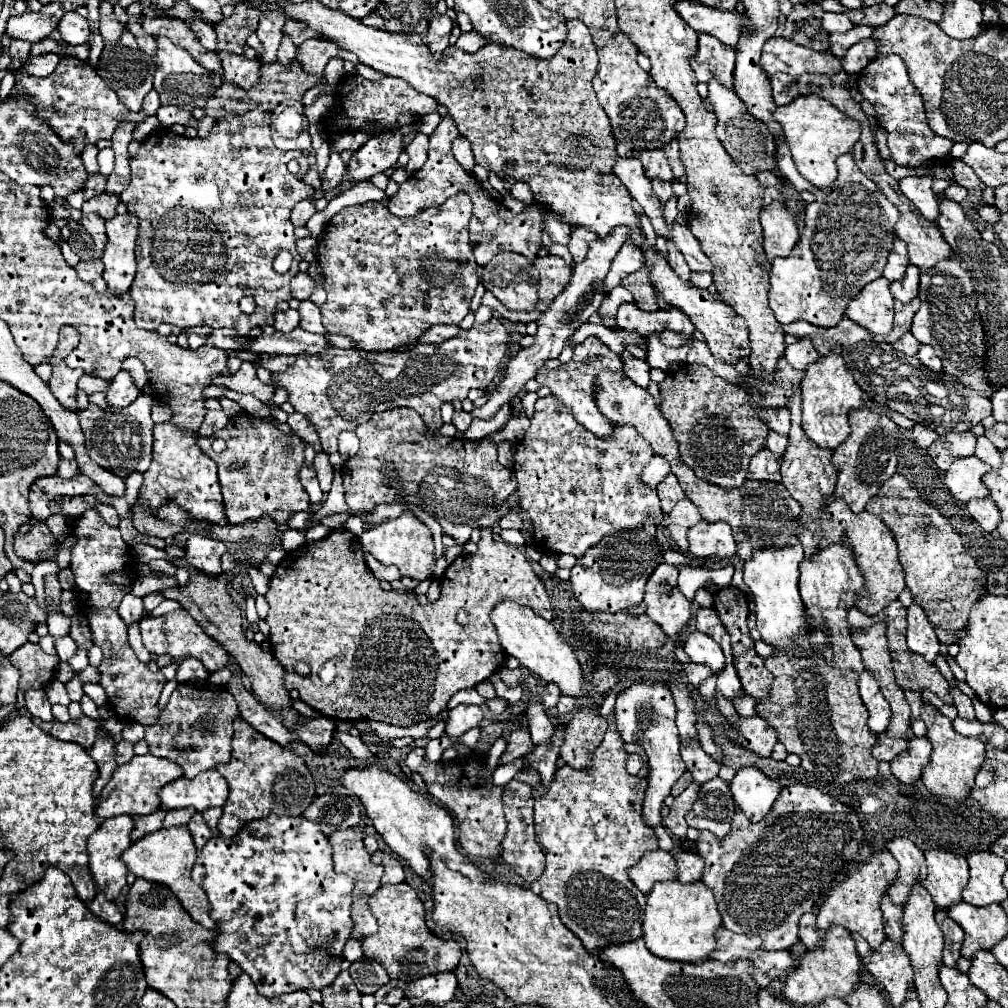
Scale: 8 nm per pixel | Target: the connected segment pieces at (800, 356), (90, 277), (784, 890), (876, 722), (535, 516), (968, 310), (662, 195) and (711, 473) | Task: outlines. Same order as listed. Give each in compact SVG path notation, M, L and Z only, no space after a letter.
M807 336L799 338L795 344L787 346L787 350L785 350L785 360L797 370L805 370L817 358L819 358L819 352L815 350L815 346L811 344L811 340Z
M81 260L75 266L75 270L83 282L93 282L95 278L103 274L103 262L101 260Z
M791 784L787 788L781 790L779 798L775 800L773 808L769 810L769 814L759 822L759 824L751 824L741 812L737 812L733 816L733 822L731 822L731 834L727 838L717 838L713 836L711 832L701 832L697 842L693 844L693 850L695 854L699 854L703 860L705 860L705 870L703 870L703 876L701 880L713 890L715 894L715 900L717 900L717 906L719 906L719 914L723 918L723 926L731 932L743 932L743 934L759 934L761 940L763 940L763 948L765 950L787 950L791 948L797 940L799 940L799 918L805 914L805 912L813 912L815 906L821 904L823 896L829 892L831 886L839 884L843 880L843 876L849 874L849 870L857 864L857 854L859 854L859 846L863 844L863 828L861 828L861 822L859 822L859 816L857 812L851 808L851 806L845 806L837 800L833 800L829 794L821 792L819 788L813 788L813 786L807 786L807 784Z
M863 672L859 676L859 694L861 694L861 700L869 712L869 720L867 720L867 726L871 728L871 732L885 732L889 728L889 720L891 720L891 708L887 704L887 700L883 698L881 690L879 690L879 684L877 680L869 674L869 672Z
M553 394L539 398L533 408L531 428L517 444L513 464L521 510L535 526L535 546L581 558L603 536L641 528L647 514L655 524L661 524L659 496L639 480L643 466L651 458L651 446L633 426L613 424L611 436L597 438L571 416L571 410L559 398Z
M947 258L935 264L931 272L921 272L919 300L921 308L913 318L911 334L919 342L935 348L935 354L943 362L945 374L953 376L957 382L963 382L963 386L967 388L975 388L985 398L989 398L995 388L991 388L991 382L985 374L985 336L983 324L979 320L975 284L971 280L971 274L959 264L959 260Z
M653 180L653 190L655 190L655 194L659 196L661 204L665 204L665 202L673 196L671 182L665 182L665 180Z
M681 364L675 370L665 372L665 380L659 382L659 394L659 410L673 428L683 464L709 484L741 486L749 460L765 448L769 432L767 424L759 420L757 410L749 404L745 388L715 376L707 366Z

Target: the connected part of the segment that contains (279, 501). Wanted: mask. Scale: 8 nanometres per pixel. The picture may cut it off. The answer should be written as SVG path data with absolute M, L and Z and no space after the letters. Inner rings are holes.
M239 414L235 418L231 418L231 422L219 430L215 434L215 438L225 440L225 452L215 452L213 448L201 448L211 460L217 462L219 466L219 482L221 482L221 490L223 490L223 500L225 500L225 514L229 524L243 524L247 520L257 520L259 516L271 516L279 526L285 526L285 522L289 520L289 516L293 512L299 510L309 510L311 502L307 492L303 490L301 482L299 482L299 468L303 464L303 446L305 442L297 436L287 436L281 430L277 430L273 424L269 422L261 422L249 414ZM241 462L245 464L245 472L243 470L235 470L231 464Z

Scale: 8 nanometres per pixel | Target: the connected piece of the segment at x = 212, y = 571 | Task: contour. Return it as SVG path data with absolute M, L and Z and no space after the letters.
M193 534L187 542L185 558L193 568L197 568L197 572L203 572L203 574L215 578L215 576L223 574L223 568L219 566L219 558L223 552L227 552L225 542L213 540L211 536Z

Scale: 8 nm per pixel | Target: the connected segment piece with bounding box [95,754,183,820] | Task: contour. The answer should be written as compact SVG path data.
M145 754L145 756L133 756L131 764L125 764L125 766L119 766L113 774L113 778L109 780L109 784L103 788L101 796L99 796L99 804L95 808L95 814L99 818L113 818L113 816L119 816L119 814L129 814L129 816L135 816L135 814L151 814L155 810L161 808L161 800L159 800L159 790L181 778L183 776L183 770L177 766L177 764L171 764L171 760L165 760L165 758L155 758L153 754Z

